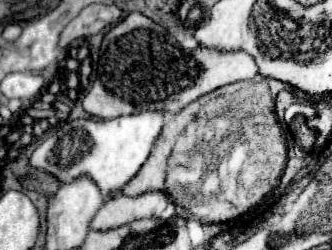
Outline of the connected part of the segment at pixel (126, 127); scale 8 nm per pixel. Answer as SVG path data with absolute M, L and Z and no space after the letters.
M144 112L132 116L120 116L114 120L72 120L64 128L46 138L30 156L28 166L36 172L52 174L60 184L74 182L80 176L92 178L102 194L122 190L146 162L154 140L164 126L164 114Z

